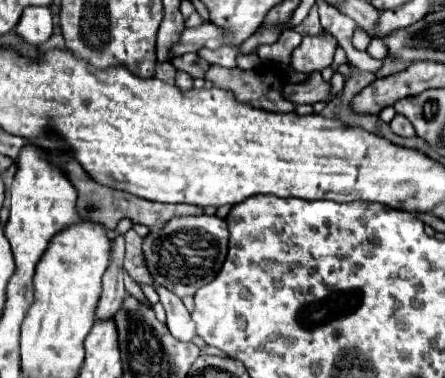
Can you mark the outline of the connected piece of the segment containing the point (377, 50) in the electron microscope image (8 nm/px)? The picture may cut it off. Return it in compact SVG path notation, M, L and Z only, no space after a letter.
M373 39L369 46L367 47L366 52L373 58L383 60L388 55L387 45L383 41Z

